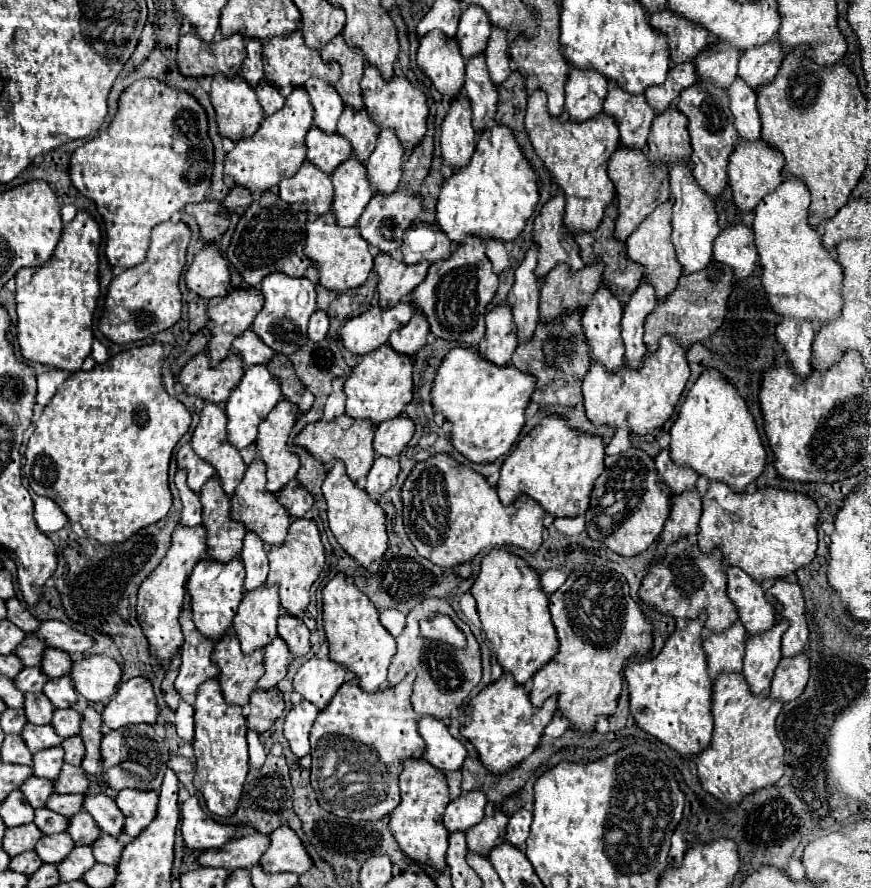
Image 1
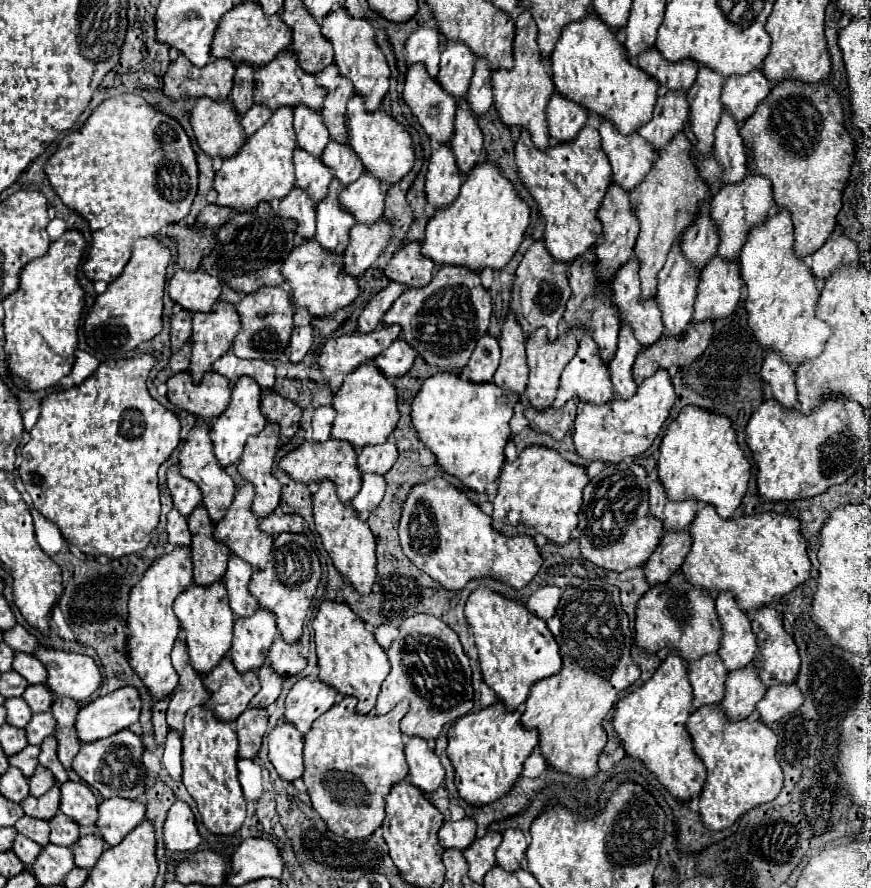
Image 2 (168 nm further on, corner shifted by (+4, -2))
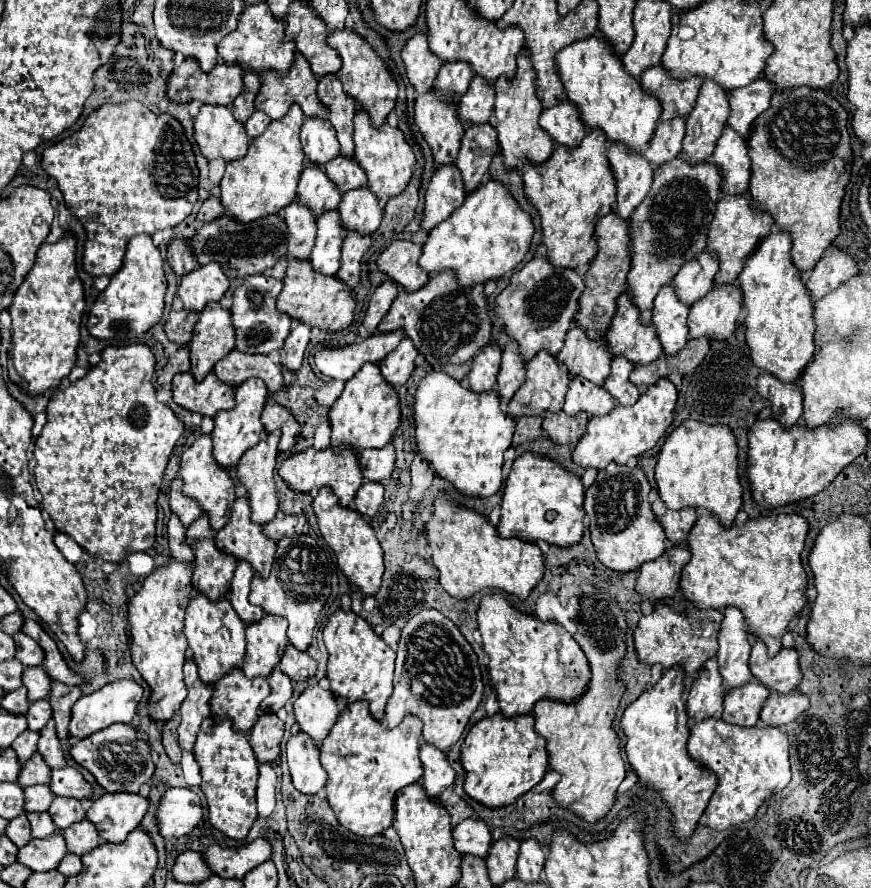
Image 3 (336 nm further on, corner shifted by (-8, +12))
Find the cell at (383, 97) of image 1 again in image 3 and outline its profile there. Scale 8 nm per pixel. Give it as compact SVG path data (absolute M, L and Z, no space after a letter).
M363 110L355 114L355 130L353 130L353 140L355 140L355 160L367 174L367 188L379 198L379 200L389 200L405 190L405 186L411 180L413 168L415 168L415 154L411 146L405 142L401 130L391 128L389 124L383 124L381 128L373 128L369 122L369 116L365 116Z

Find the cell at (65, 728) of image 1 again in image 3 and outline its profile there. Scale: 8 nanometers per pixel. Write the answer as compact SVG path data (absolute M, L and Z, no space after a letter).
M37 700L37 702L31 702L29 704L29 712L27 712L27 724L29 724L29 730L35 730L39 732L47 720L51 718L51 706L47 700Z

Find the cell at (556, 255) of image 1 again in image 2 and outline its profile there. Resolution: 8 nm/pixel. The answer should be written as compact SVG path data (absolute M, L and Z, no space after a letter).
M535 240L529 250L525 252L517 274L515 274L515 282L513 282L513 298L509 302L509 308L517 314L523 332L529 334L539 326L545 326L549 330L549 338L557 336L557 324L565 314L565 304L571 296L571 286L567 280L567 270L569 270L569 262L559 262L555 260L543 240Z

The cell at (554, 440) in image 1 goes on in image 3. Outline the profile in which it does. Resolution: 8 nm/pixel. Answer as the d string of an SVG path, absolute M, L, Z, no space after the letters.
M525 452L513 462L513 468L507 476L497 532L501 538L519 538L525 542L545 540L561 548L579 544L585 532L583 498L585 492L581 478L559 468L557 462L545 456Z

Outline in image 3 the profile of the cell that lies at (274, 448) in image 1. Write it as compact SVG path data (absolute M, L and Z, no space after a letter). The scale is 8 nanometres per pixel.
M269 434L257 446L249 448L239 464L237 478L245 486L251 506L251 522L267 524L277 514L277 490L273 482L273 470L277 464L279 434Z

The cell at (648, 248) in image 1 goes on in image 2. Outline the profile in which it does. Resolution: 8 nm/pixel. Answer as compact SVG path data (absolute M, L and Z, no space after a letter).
M631 256L613 276L613 302L621 308L621 320L629 320L637 332L641 346L653 344L657 336L663 334L663 320L659 302L653 298L641 300L641 282L639 282L639 262L637 256Z

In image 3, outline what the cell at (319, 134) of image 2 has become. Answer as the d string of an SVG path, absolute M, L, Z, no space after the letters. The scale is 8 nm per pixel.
M305 118L301 128L301 146L307 162L315 166L323 166L339 154L337 134L333 134L331 122L317 122L315 118Z

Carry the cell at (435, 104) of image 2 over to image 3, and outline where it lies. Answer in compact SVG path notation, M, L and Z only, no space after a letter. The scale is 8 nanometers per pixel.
M429 90L415 102L415 126L429 144L437 168L457 160L465 132L461 122L457 122L457 106L441 106L433 90Z

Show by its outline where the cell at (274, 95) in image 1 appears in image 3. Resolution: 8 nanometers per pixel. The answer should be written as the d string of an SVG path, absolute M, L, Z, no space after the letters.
M255 110L253 116L245 122L245 132L249 134L249 140L253 140L253 138L257 138L259 134L263 134L265 128L269 126L269 122L271 122L271 118L269 118L267 114L261 114L259 110Z

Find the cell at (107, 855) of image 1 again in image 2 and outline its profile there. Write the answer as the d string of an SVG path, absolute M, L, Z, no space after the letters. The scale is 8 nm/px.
M97 834L81 836L81 840L77 840L77 844L71 846L71 850L75 856L75 864L91 870L97 864L97 860L101 858L101 854L105 852L105 842Z

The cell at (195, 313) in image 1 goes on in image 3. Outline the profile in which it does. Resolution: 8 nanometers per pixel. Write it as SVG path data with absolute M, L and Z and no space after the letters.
M171 310L167 320L165 320L165 334L171 342L179 344L179 346L185 346L191 338L191 330L197 322L197 312L187 312L187 310Z

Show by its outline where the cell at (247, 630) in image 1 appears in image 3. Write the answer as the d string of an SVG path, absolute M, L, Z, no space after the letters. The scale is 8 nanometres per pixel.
M263 616L261 622L255 622L255 626L245 628L247 654L243 658L241 670L247 678L267 678L277 668L285 646L289 644L285 632L285 622L281 622L281 618L269 616Z

